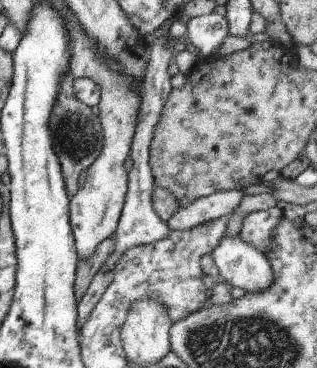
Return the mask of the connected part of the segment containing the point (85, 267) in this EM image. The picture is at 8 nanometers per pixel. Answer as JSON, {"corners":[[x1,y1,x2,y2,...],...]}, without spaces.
{"corners":[[105,237,86,258,76,259,76,269,73,283,74,295,76,302,82,297,87,285,91,282,93,275,100,269,108,256,113,254,115,248,115,237]]}

